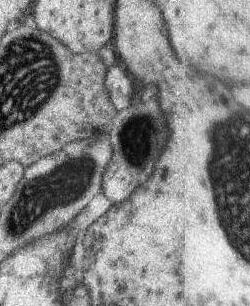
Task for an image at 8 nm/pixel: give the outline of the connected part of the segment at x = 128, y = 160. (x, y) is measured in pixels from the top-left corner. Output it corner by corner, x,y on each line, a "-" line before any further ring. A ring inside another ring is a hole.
149,94
146,103
132,103
115,112
108,126
111,158
101,177
101,192
112,204
120,203
134,191
136,185
146,181
153,172
160,152
169,136
165,115
157,102
156,94

